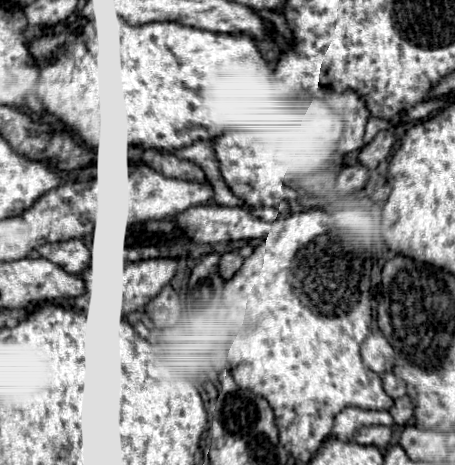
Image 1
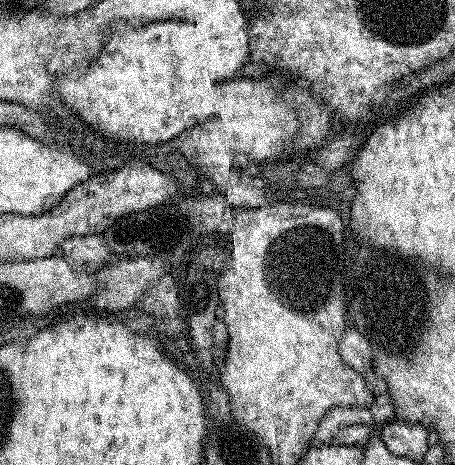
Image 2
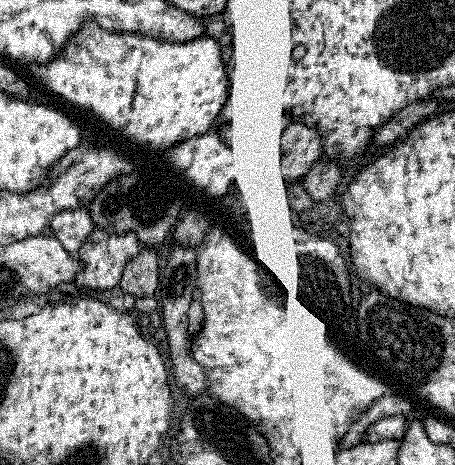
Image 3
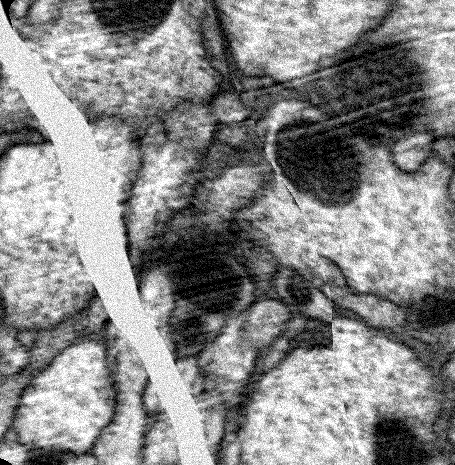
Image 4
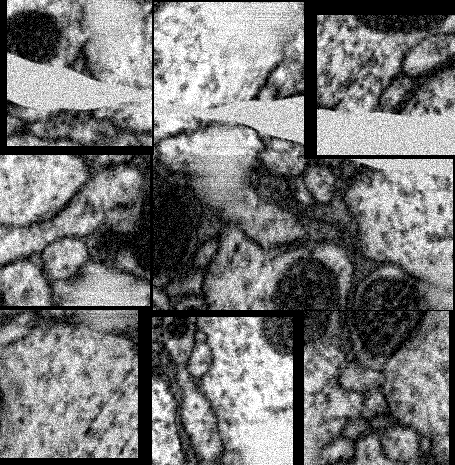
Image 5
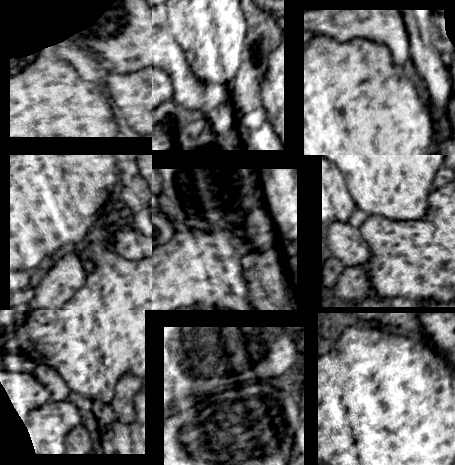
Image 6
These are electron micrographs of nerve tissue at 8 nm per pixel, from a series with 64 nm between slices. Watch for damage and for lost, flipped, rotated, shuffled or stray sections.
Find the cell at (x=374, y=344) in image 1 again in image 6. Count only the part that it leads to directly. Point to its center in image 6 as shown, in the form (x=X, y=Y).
(x=126, y=389)

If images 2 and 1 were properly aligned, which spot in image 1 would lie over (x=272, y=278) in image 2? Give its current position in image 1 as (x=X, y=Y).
(x=296, y=281)

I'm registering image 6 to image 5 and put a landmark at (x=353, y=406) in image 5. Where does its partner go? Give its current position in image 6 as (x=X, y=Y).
(x=100, y=396)

